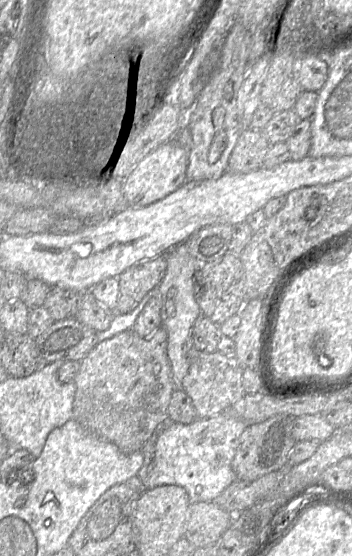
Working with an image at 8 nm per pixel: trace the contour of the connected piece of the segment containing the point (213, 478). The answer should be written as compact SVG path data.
M233 412L197 418L190 424L170 422L160 434L153 467L147 476L147 489L162 485L183 487L190 503L212 502L237 476L232 469L238 439L248 424Z

